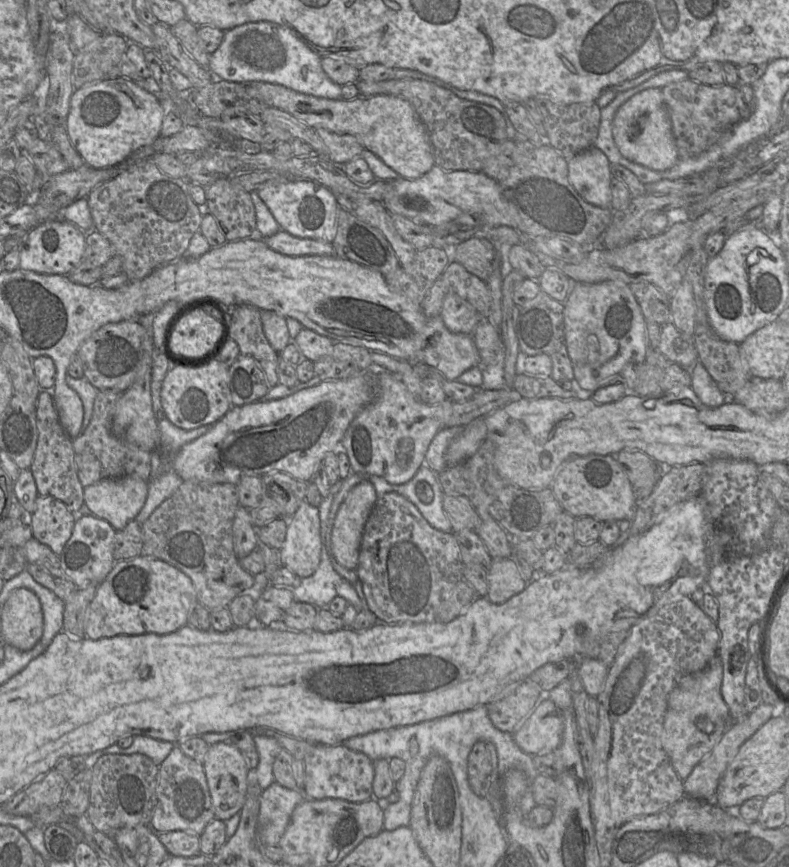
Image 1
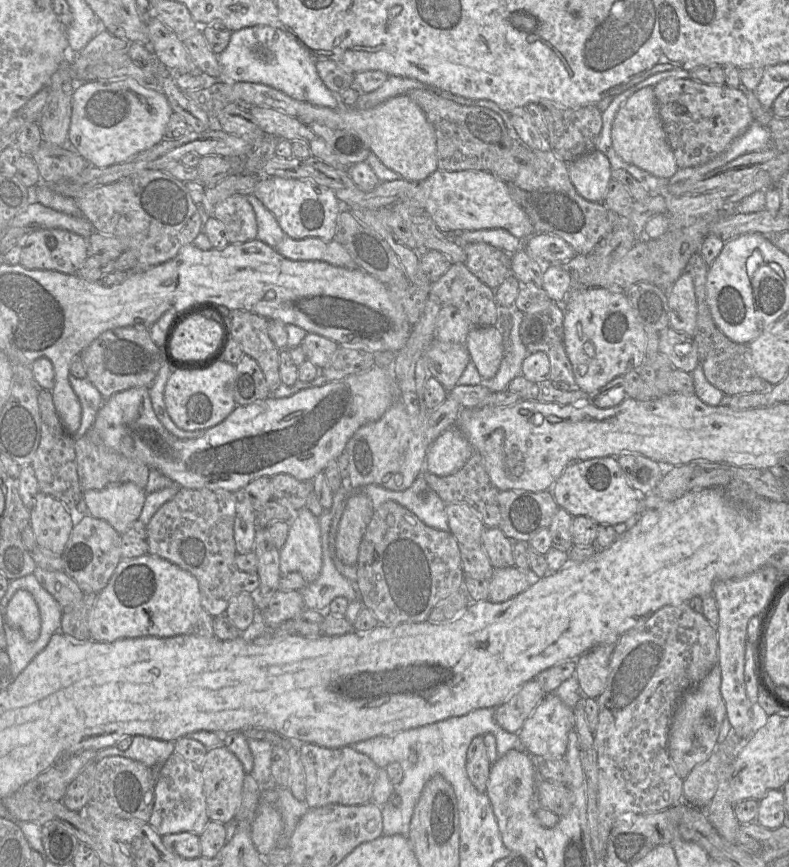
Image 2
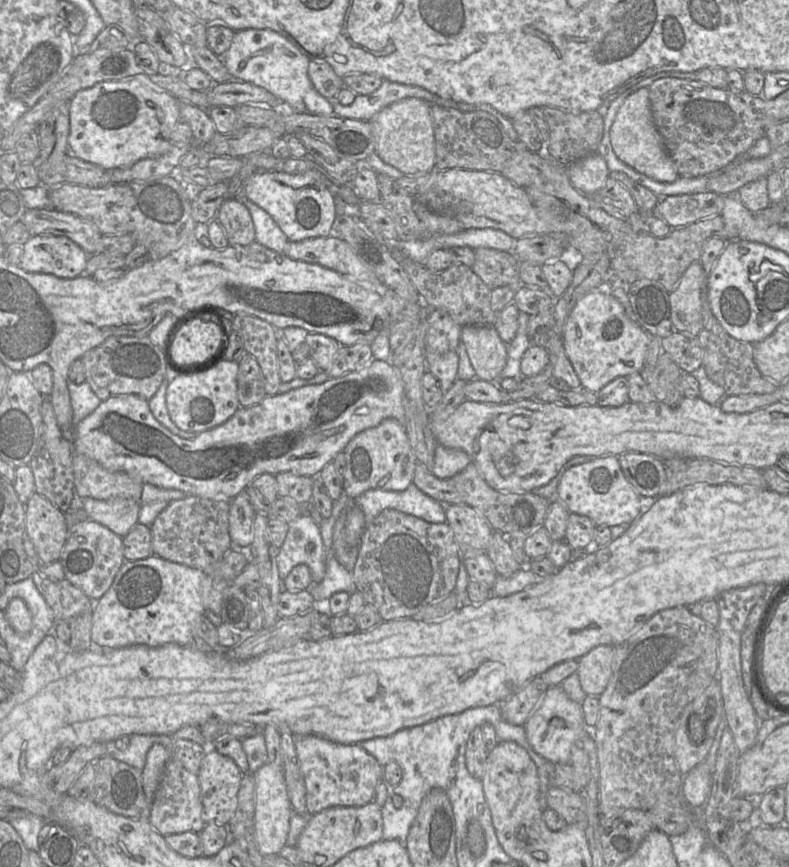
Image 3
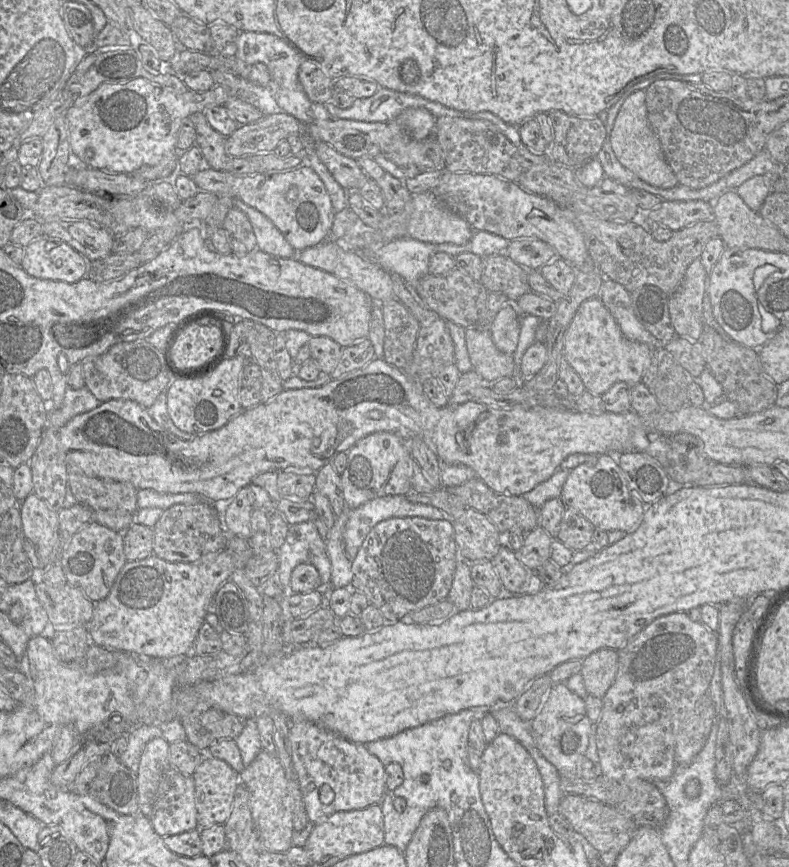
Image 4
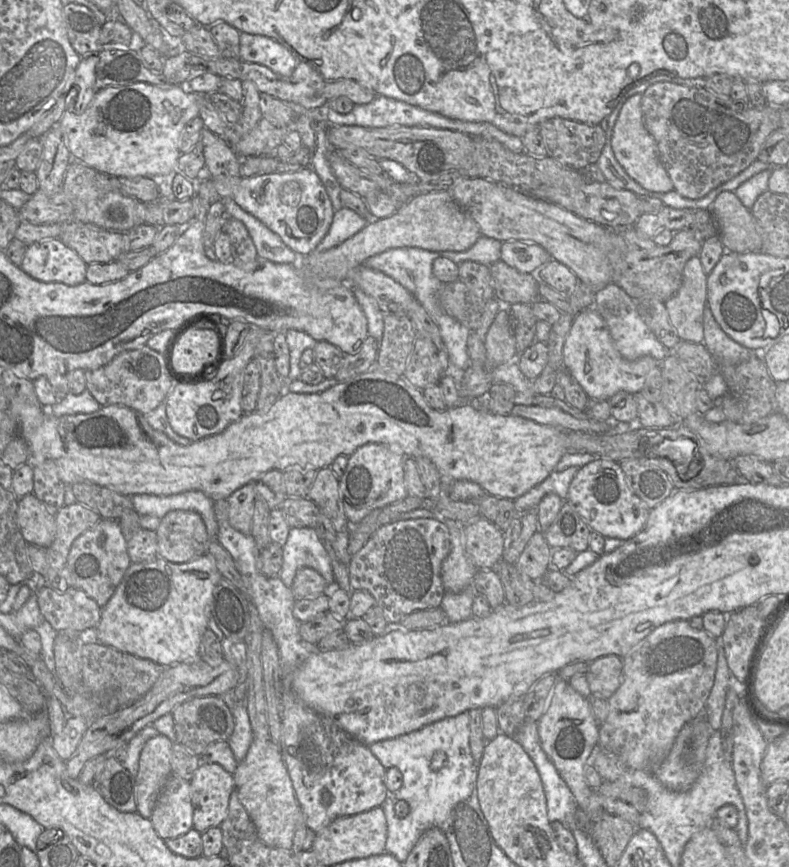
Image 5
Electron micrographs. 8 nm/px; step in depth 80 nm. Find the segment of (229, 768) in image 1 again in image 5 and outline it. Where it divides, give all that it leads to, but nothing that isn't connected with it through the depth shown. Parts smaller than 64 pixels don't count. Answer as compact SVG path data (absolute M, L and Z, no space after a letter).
M201 763L189 784L193 807L193 828L203 833L211 827L220 827L227 817L230 796L235 789L233 775L217 763Z

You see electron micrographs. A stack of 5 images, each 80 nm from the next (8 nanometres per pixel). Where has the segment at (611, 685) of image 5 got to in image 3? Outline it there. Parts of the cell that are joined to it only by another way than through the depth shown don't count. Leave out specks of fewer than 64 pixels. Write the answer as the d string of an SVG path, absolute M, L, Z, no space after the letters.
M600 645L578 660L577 674L586 695L599 697L612 674L614 646Z

